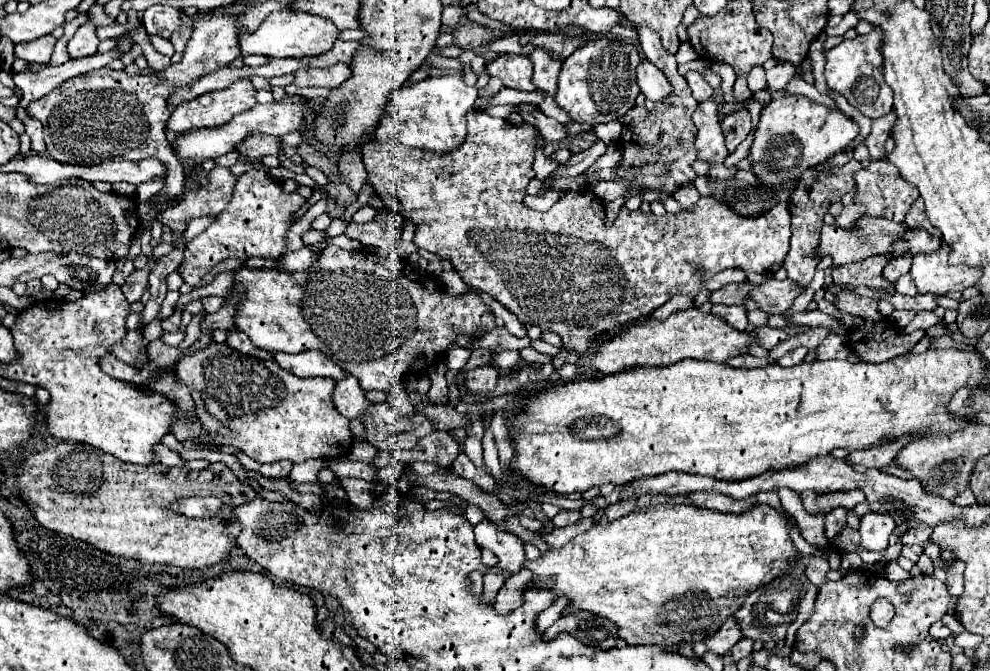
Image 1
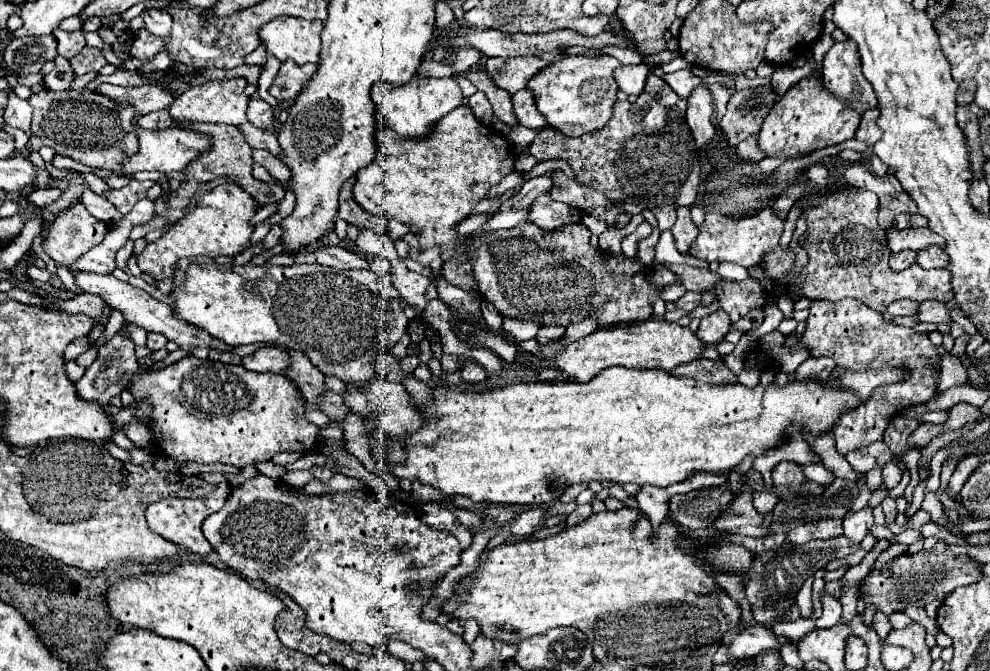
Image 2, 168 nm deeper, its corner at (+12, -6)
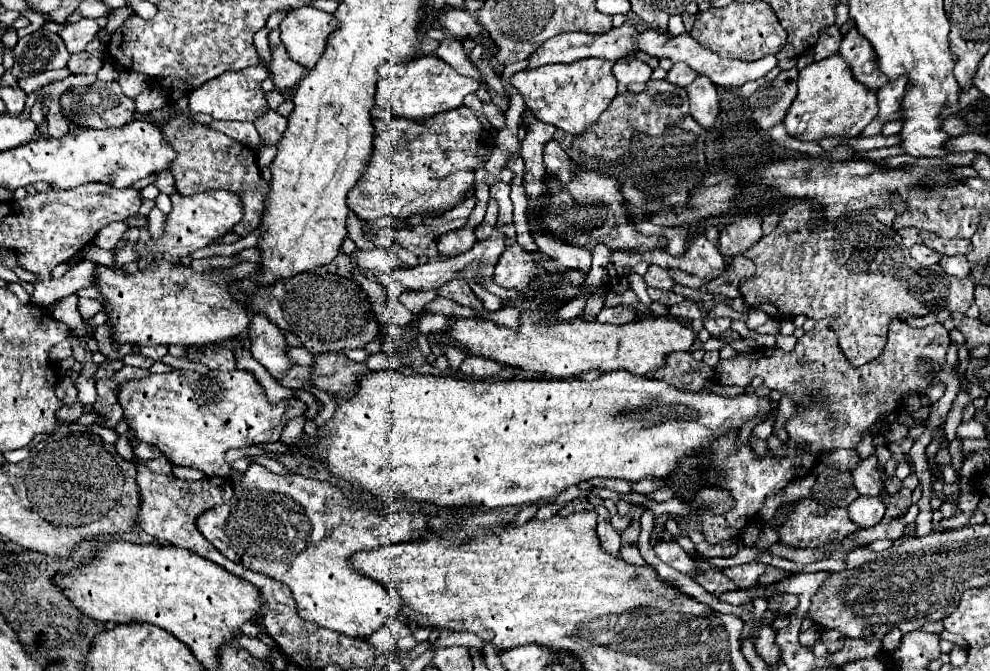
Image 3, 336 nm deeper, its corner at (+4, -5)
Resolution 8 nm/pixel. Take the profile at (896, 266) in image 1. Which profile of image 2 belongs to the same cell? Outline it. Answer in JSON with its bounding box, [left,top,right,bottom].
[889,250,917,272]

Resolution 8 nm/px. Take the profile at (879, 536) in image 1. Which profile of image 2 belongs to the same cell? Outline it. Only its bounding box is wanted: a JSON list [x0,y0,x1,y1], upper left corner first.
[843,508,873,542]

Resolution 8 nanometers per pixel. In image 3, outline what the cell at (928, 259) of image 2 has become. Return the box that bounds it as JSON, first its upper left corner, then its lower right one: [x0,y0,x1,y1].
[941,255,969,277]

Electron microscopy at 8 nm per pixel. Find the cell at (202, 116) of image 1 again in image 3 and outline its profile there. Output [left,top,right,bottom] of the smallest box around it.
[189,65,269,121]

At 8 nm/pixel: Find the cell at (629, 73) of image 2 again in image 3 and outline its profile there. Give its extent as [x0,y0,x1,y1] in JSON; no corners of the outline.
[613,57,653,85]

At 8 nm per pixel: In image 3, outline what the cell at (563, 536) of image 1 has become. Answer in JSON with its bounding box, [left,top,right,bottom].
[595,505,621,557]

